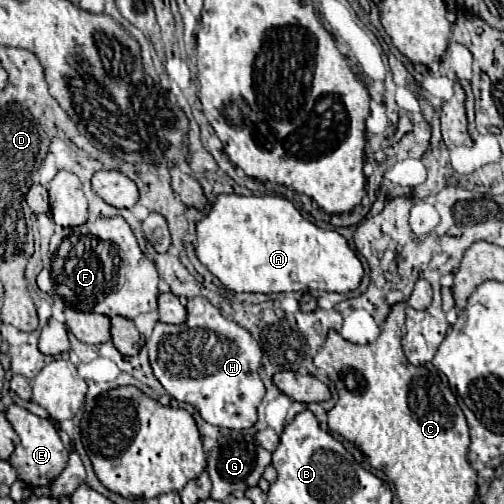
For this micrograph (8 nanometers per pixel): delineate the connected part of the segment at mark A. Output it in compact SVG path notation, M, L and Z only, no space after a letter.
M221 194L209 214L197 224L197 258L233 292L295 292L325 290L337 294L353 292L365 274L363 264L349 242L335 230L321 230L305 220L299 210L281 196L239 196Z

